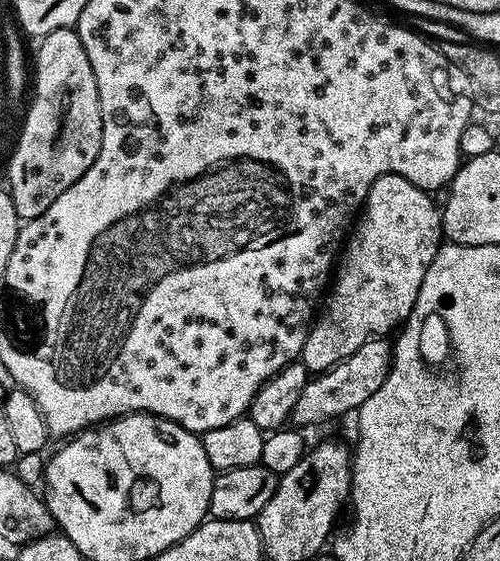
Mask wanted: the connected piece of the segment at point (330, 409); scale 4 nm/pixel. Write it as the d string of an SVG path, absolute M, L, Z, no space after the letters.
M382 335L375 336L366 341L364 347L352 351L348 359L336 363L325 373L311 376L306 382L304 391L300 391L300 399L296 399L296 407L292 407L290 421L295 426L322 425L333 417L342 417L345 413L353 414L380 387L384 387L384 379L388 377L388 371L392 364L391 342Z

